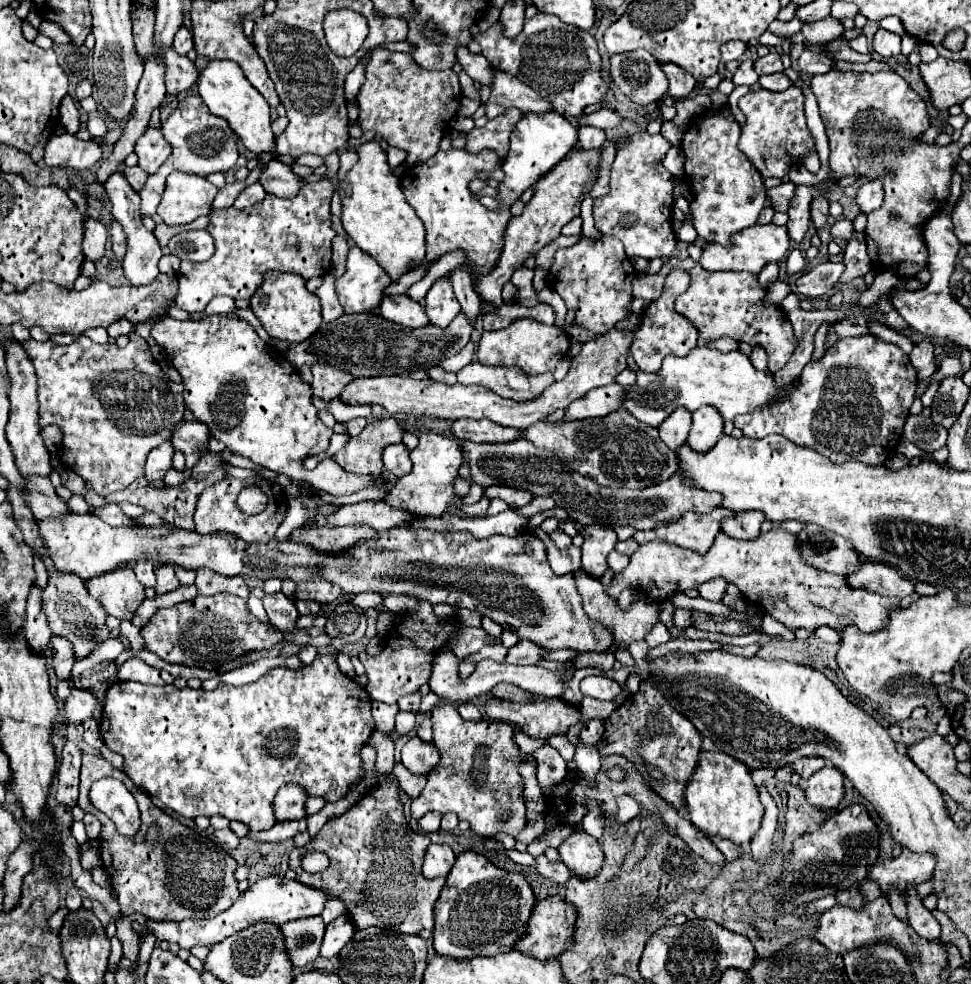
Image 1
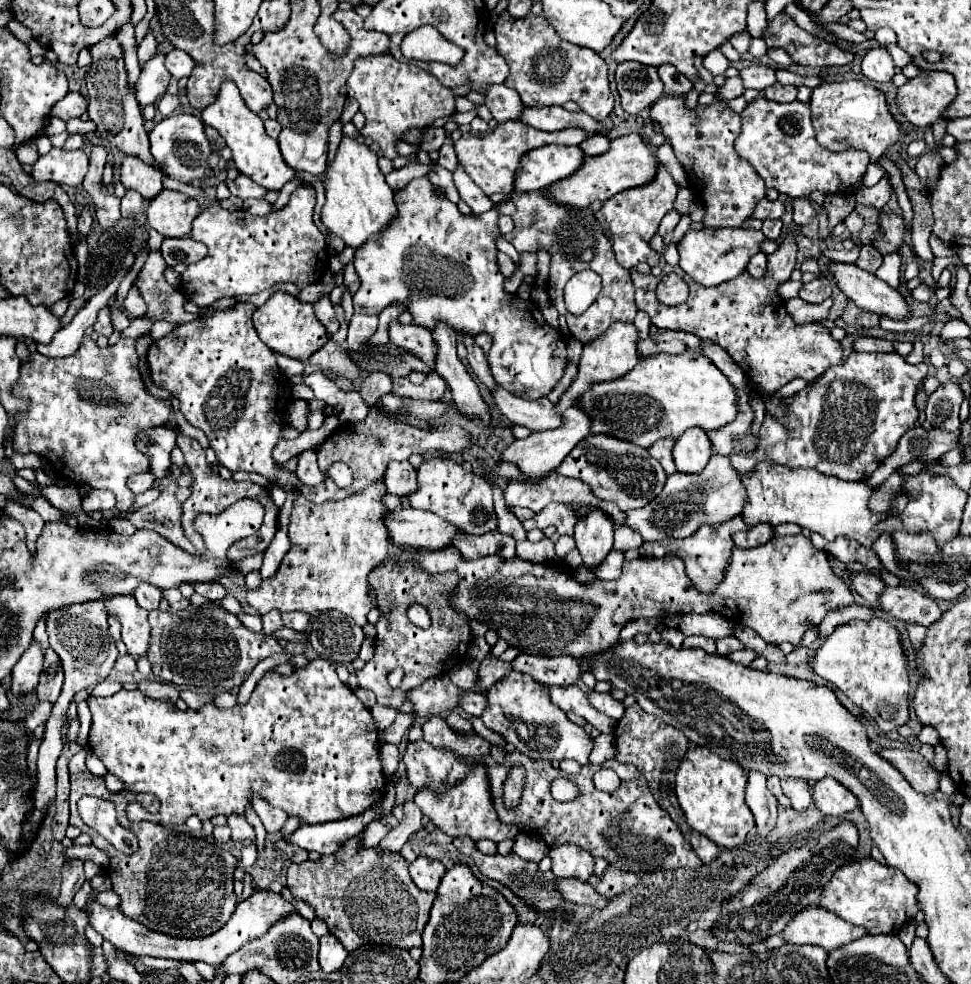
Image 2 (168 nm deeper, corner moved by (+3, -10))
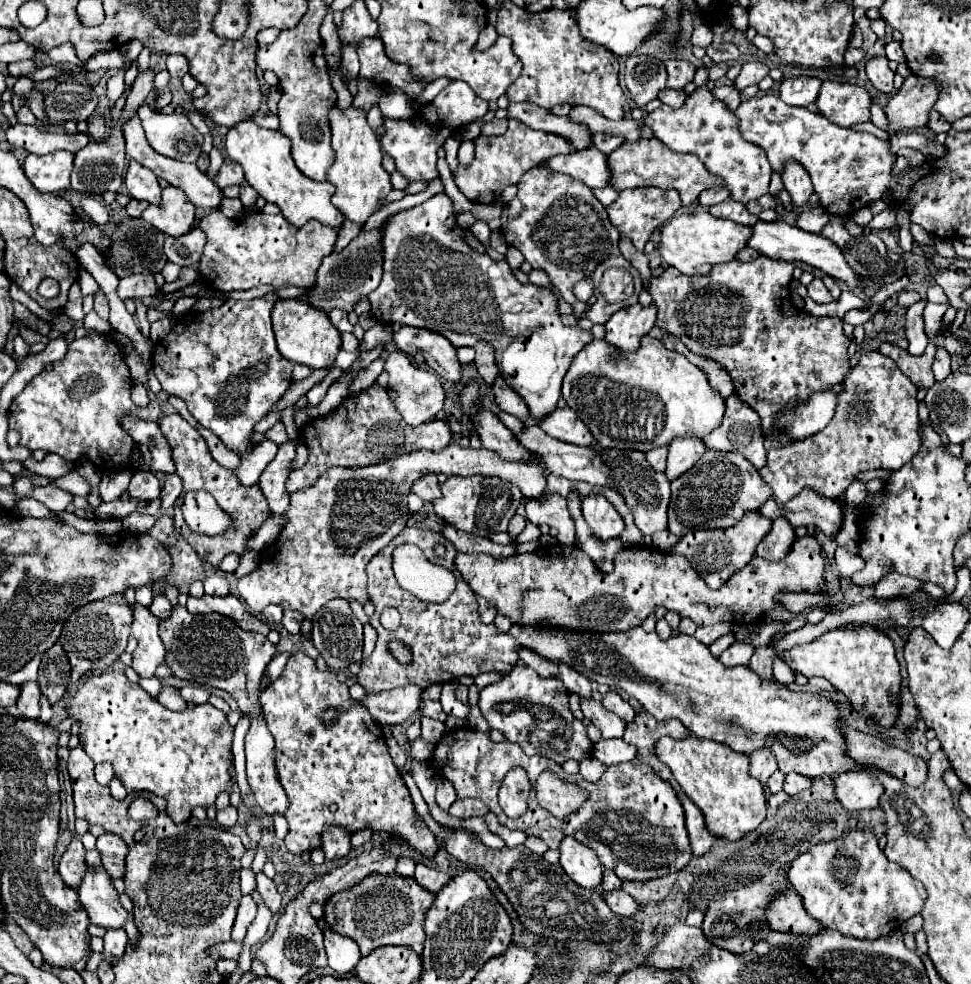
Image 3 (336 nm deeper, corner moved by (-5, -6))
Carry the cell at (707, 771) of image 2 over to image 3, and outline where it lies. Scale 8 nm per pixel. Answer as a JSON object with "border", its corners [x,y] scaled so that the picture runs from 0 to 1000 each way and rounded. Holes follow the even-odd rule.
{"border":[[[708,747],[705,751],[681,749],[675,755],[675,767],[679,769],[679,773],[689,777],[705,808],[724,824],[728,842],[736,851],[759,855],[786,836],[790,826],[790,810],[786,798],[769,786],[769,767],[747,759],[745,755],[718,751],[712,747]]]}

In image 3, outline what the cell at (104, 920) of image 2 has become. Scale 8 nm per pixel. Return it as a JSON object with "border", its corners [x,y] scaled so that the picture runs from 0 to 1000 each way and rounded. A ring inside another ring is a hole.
{"border":[[[90,883],[81,901],[81,918],[92,928],[94,938],[104,942],[127,942],[131,928],[123,918],[123,908],[108,883]]]}

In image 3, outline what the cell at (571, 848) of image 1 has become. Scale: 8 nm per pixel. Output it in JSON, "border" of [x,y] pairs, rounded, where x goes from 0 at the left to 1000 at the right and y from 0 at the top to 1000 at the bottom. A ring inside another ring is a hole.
{"border":[[[582,851],[576,859],[578,865],[578,881],[580,885],[598,901],[602,903],[613,903],[619,899],[619,889],[621,889],[621,879],[617,877],[615,869],[594,857],[590,851]]]}

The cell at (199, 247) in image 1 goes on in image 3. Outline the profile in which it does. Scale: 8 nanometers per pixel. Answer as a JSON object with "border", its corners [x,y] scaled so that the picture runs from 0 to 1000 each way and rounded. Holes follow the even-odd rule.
{"border":[[[201,231],[186,241],[172,241],[168,255],[176,267],[191,271],[205,267],[211,247],[213,247],[211,237],[205,231]]]}

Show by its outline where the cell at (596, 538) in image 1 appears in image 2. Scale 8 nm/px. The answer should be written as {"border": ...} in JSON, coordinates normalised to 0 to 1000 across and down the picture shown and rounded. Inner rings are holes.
{"border":[[[617,517],[609,519],[602,527],[594,529],[590,546],[594,550],[594,558],[605,578],[613,578],[631,558],[631,538],[633,536],[629,527]]]}

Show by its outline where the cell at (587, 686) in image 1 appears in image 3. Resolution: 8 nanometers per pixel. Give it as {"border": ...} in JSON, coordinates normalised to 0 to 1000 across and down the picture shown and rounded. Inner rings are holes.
{"border":[[[625,704],[623,708],[621,708],[621,718],[623,721],[627,721],[627,723],[631,723],[633,727],[637,727],[644,735],[650,735],[652,731],[654,731],[654,723],[650,721],[650,716],[646,714],[646,712],[642,712],[635,704]]]}

